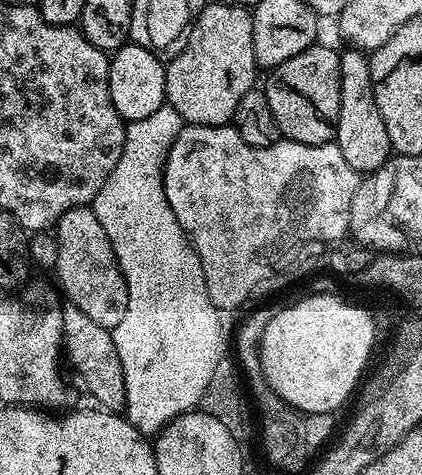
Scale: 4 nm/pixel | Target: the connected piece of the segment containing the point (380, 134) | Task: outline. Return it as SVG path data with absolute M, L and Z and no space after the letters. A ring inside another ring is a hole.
M360 50L345 51L340 57L340 109L334 141L342 150L342 158L350 162L355 172L377 172L393 155L390 134L386 134L386 122L374 102L374 90L368 69L369 57Z

